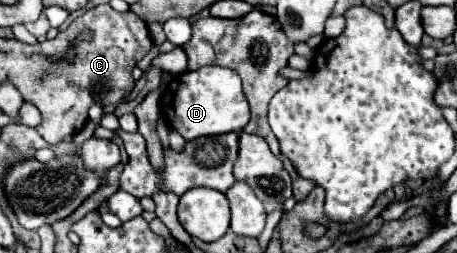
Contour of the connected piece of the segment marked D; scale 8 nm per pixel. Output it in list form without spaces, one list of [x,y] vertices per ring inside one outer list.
[[[206,66],[174,76],[164,88],[160,108],[168,124],[176,128],[184,140],[240,132],[250,120],[250,108],[242,92],[240,76],[234,70],[222,66]]]

